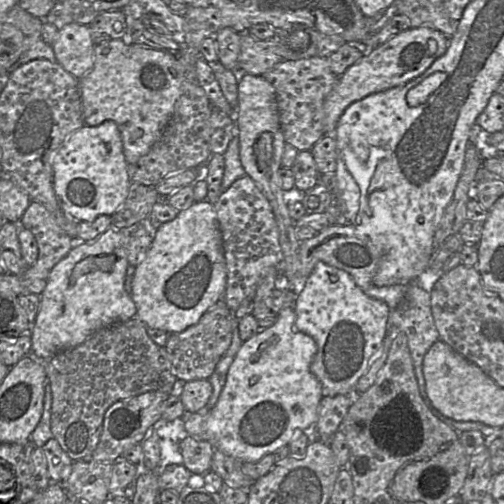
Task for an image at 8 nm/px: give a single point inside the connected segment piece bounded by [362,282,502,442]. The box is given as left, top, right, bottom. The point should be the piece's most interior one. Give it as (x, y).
(409, 305)

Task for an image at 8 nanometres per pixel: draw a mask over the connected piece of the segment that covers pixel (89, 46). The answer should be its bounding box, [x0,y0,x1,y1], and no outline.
[53,23,94,79]

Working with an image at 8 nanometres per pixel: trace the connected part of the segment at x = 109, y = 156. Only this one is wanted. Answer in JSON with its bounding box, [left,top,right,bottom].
[52,120,131,222]

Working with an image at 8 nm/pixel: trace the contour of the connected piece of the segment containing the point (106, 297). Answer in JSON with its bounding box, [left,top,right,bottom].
[30,227,137,361]

